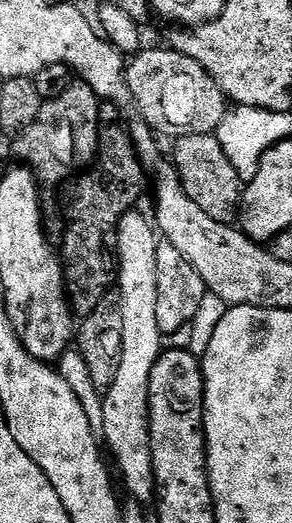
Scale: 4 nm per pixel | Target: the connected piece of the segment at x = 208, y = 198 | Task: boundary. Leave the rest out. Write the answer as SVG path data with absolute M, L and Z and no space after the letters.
M194 134L193 136L181 136L175 141L176 149L172 156L174 167L180 176L182 186L186 194L214 222L235 225L240 215L240 206L242 203L242 181L238 170L230 166L230 158L226 158L226 150L222 150L222 142L218 142L215 134L207 136L206 134Z

